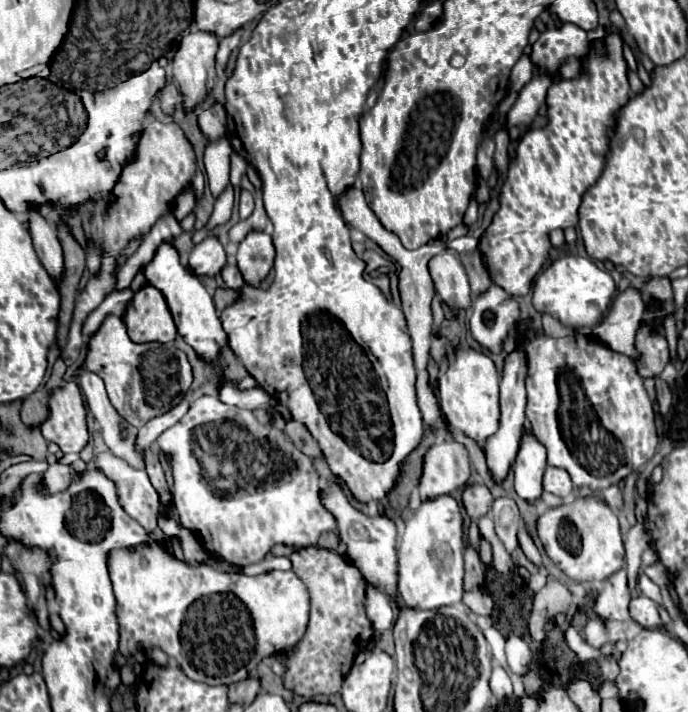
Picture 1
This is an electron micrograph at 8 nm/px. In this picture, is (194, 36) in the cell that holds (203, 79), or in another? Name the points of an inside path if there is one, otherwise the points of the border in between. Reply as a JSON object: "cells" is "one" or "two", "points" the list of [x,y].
{"cells":"one","points":[[193,58]]}

